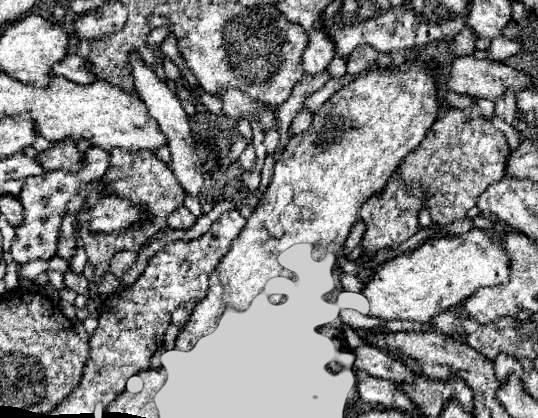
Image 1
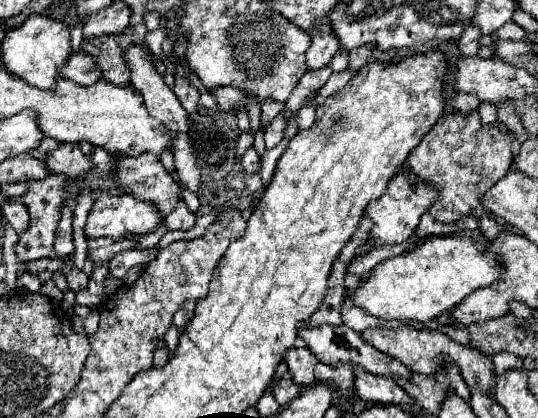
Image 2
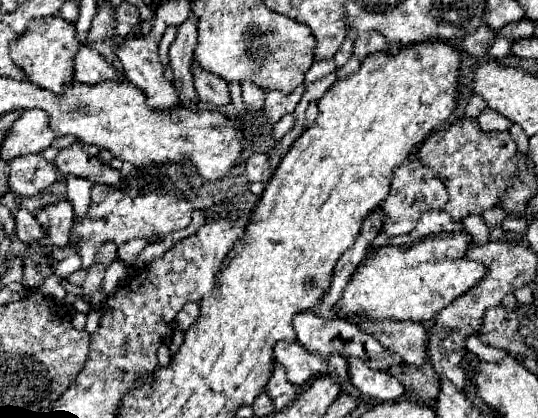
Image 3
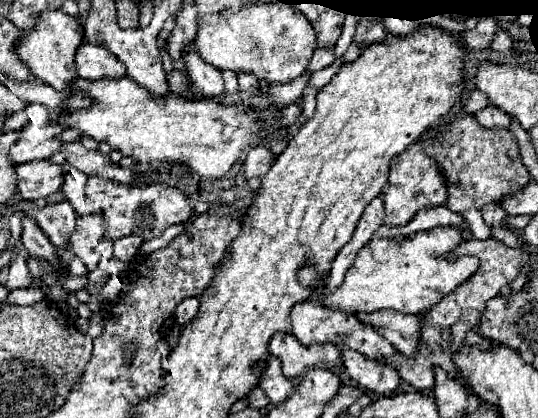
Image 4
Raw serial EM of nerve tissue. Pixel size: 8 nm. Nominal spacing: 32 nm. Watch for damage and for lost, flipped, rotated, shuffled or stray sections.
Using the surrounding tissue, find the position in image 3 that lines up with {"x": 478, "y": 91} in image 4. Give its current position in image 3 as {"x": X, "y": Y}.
{"x": 481, "y": 97}

